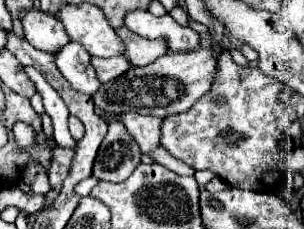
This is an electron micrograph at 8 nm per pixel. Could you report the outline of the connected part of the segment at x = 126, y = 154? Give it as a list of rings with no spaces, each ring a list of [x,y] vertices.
[[[112,120],[94,160],[92,174],[98,180],[114,184],[124,182],[140,164],[140,156],[138,142],[128,134],[126,126],[120,120]]]

